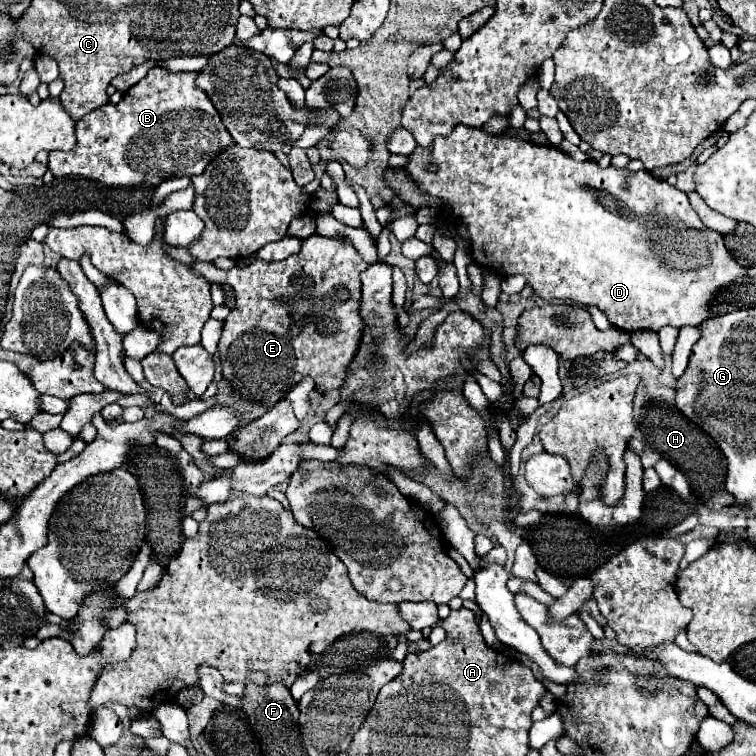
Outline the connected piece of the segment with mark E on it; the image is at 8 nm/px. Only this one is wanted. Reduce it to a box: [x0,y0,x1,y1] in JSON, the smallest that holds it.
[192,234,370,404]

